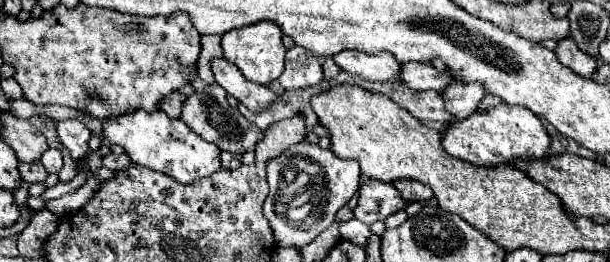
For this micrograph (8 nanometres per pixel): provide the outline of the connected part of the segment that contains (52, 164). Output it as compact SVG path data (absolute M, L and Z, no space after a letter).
M47 149L41 155L41 163L47 169L47 173L59 173L59 169L63 167L63 157L59 149Z

